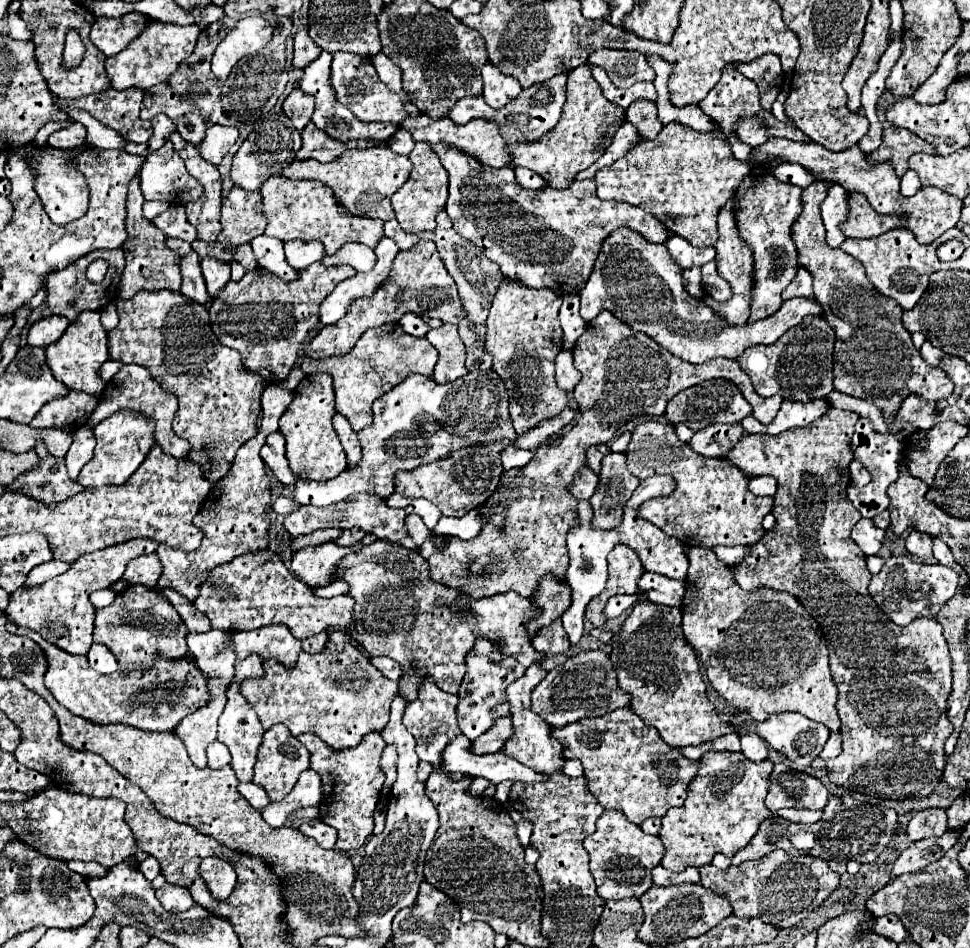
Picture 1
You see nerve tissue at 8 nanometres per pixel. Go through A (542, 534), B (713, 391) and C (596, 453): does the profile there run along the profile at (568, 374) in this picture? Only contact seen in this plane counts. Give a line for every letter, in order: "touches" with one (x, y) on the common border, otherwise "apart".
A: touches (576, 369)
B: apart
C: apart

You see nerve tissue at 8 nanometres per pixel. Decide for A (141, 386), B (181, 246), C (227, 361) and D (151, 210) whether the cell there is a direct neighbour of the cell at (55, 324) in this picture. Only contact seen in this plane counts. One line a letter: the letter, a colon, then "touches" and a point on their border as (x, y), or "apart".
A: apart
B: apart
C: apart
D: apart

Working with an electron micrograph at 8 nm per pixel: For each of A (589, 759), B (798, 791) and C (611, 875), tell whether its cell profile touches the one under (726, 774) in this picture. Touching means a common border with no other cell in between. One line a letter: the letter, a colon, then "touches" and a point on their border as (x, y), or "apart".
A: touches (686, 790)
B: touches (768, 790)
C: touches (663, 847)

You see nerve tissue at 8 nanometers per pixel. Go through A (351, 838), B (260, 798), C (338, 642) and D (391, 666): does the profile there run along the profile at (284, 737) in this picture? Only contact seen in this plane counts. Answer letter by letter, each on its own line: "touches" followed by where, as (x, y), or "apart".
A: touches (306, 749)
B: touches (263, 788)
C: touches (286, 725)
D: apart

